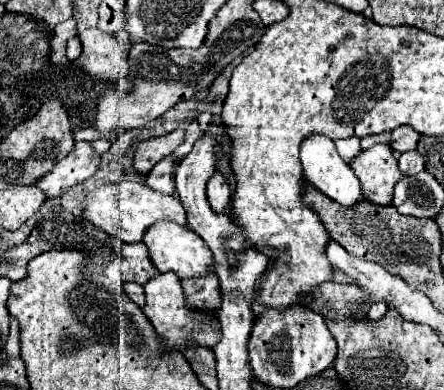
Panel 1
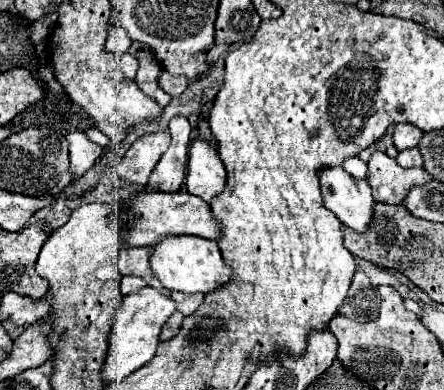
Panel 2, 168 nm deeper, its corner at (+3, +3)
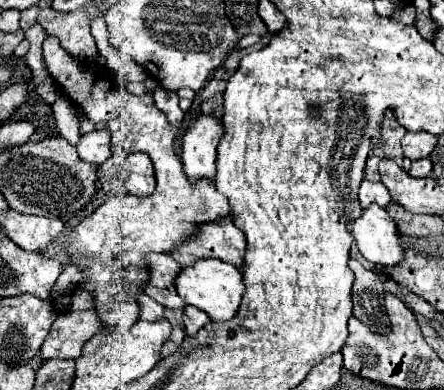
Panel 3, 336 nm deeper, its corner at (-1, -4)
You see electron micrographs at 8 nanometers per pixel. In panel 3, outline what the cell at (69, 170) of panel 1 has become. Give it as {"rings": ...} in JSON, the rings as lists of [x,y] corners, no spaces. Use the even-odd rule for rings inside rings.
{"rings":[[[100,129],[82,135],[76,149],[82,161],[88,161],[92,165],[102,165],[110,157],[110,131]]]}

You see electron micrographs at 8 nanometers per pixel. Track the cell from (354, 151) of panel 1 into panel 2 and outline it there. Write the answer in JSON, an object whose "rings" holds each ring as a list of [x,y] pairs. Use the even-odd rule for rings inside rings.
{"rings":[[[350,156],[350,158],[346,158],[344,160],[344,164],[342,164],[342,168],[348,172],[348,174],[352,174],[354,178],[366,178],[366,162],[364,160],[360,160],[358,156]]]}

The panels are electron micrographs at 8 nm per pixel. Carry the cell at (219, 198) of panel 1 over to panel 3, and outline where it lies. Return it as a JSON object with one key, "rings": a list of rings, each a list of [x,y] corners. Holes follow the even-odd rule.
{"rings":[[[198,115],[180,139],[184,169],[192,181],[216,175],[216,147],[224,135],[222,121],[214,115]]]}

